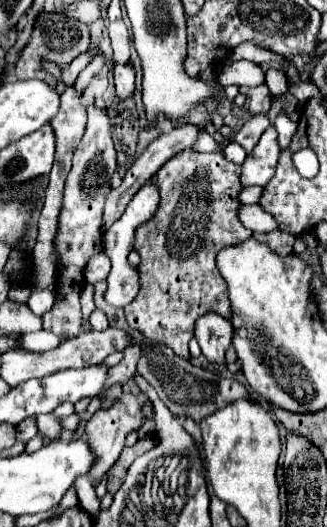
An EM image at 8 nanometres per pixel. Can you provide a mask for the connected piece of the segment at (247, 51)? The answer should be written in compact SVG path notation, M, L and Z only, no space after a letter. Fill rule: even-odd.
M241 43L239 47L235 47L233 53L231 53L231 59L249 59L249 61L253 61L257 65L269 63L269 61L277 61L277 63L285 65L285 59L281 55L271 53L267 49L261 49L257 45L253 45L253 43Z

